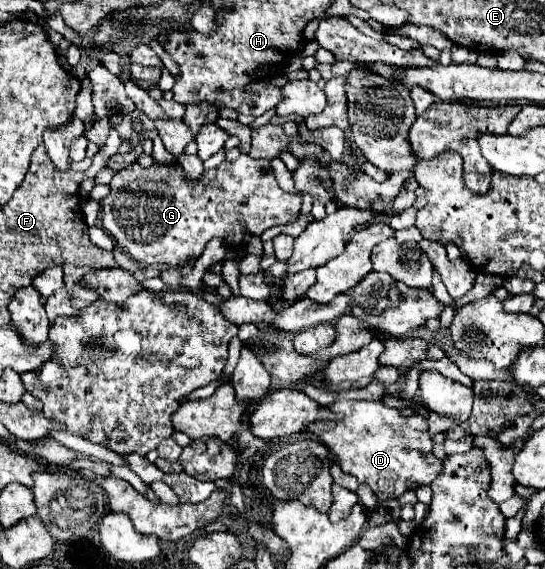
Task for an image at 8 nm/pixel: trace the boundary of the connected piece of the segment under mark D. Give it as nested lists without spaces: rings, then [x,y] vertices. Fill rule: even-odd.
[[[337,400],[327,406],[333,412],[341,412],[343,420],[337,424],[315,422],[305,430],[325,444],[335,464],[359,482],[371,486],[381,498],[397,498],[405,492],[405,486],[415,490],[417,486],[429,486],[441,470],[441,460],[431,452],[431,438],[427,434],[427,420],[423,416],[403,416],[399,408],[391,408],[385,402],[367,400]],[[405,436],[411,436],[409,440]],[[429,442],[429,446],[425,444]]]

